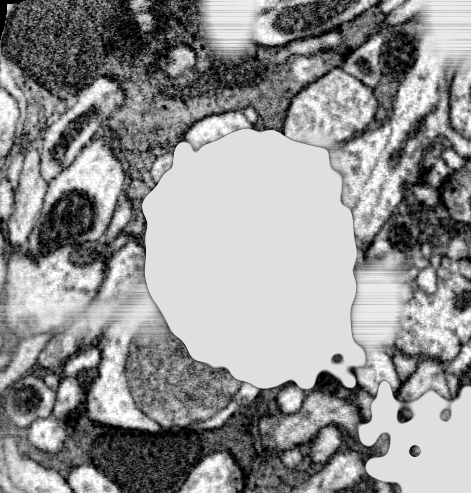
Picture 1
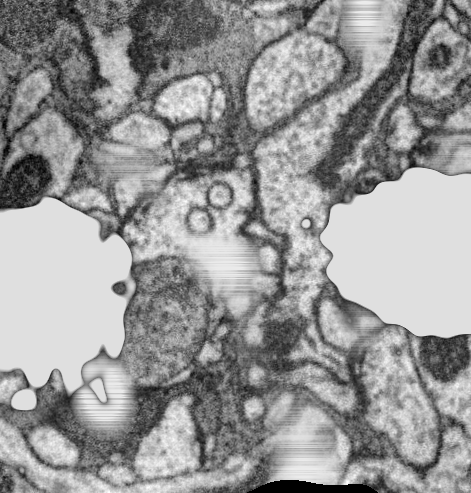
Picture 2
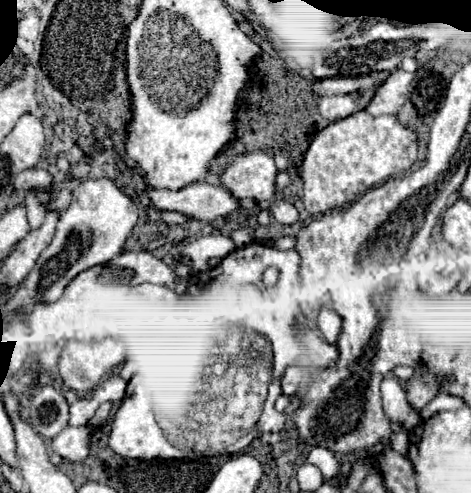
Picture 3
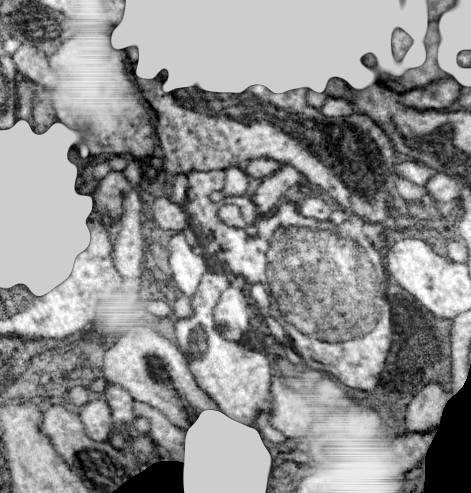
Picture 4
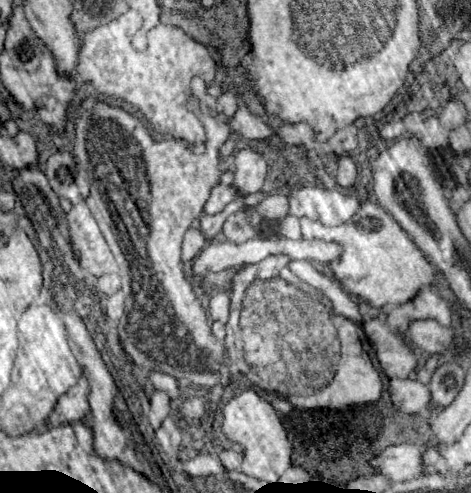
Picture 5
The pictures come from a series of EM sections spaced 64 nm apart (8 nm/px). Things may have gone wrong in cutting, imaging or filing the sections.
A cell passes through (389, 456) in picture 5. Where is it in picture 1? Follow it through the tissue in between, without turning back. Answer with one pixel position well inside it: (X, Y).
(91, 487)

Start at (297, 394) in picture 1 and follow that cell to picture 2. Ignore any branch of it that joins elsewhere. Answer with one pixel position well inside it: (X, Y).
(258, 376)

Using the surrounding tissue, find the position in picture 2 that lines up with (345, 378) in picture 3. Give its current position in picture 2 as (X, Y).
(280, 301)

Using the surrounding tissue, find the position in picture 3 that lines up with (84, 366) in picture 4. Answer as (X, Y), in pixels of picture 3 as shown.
(89, 164)

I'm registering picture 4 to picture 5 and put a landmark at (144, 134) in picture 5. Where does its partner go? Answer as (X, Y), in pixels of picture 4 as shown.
(160, 100)

